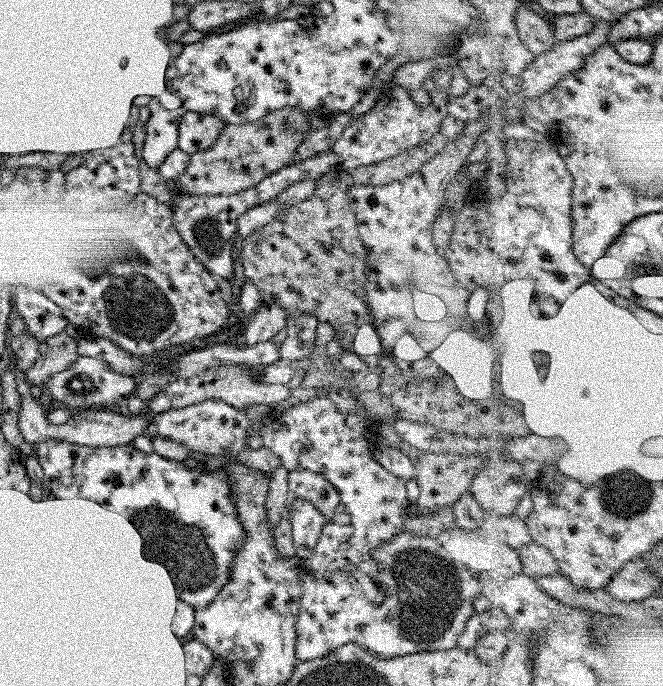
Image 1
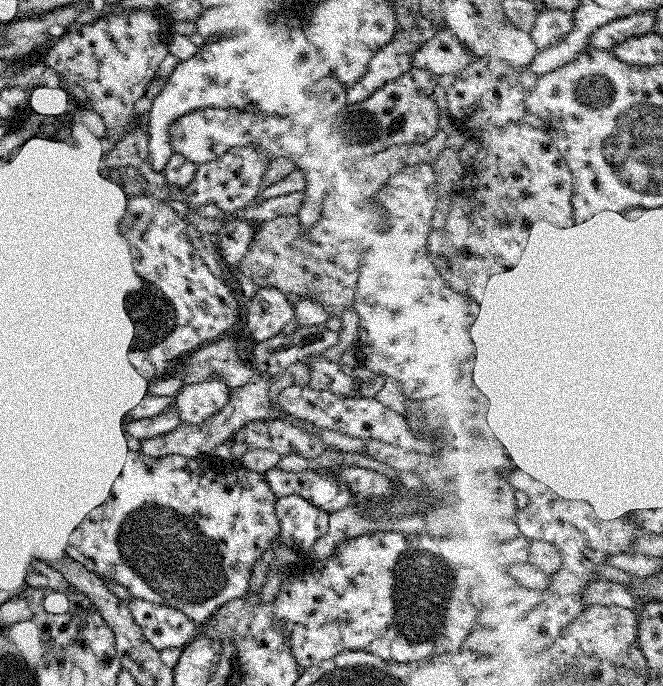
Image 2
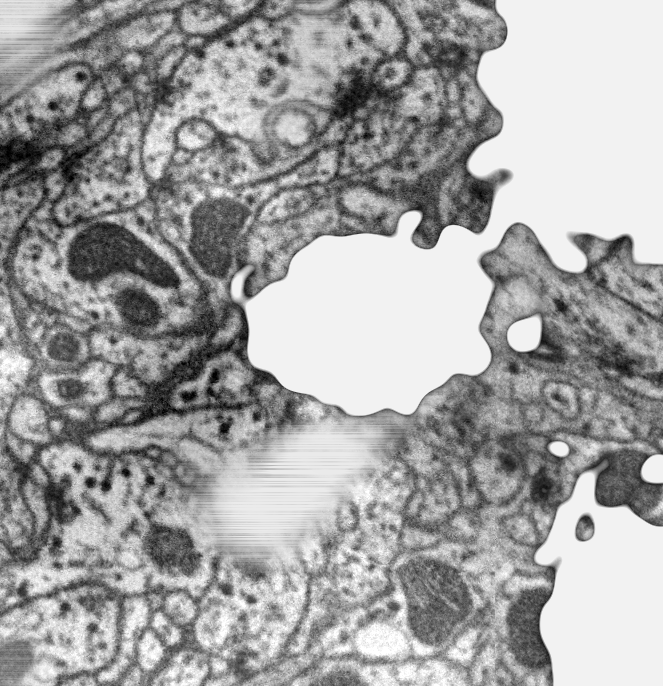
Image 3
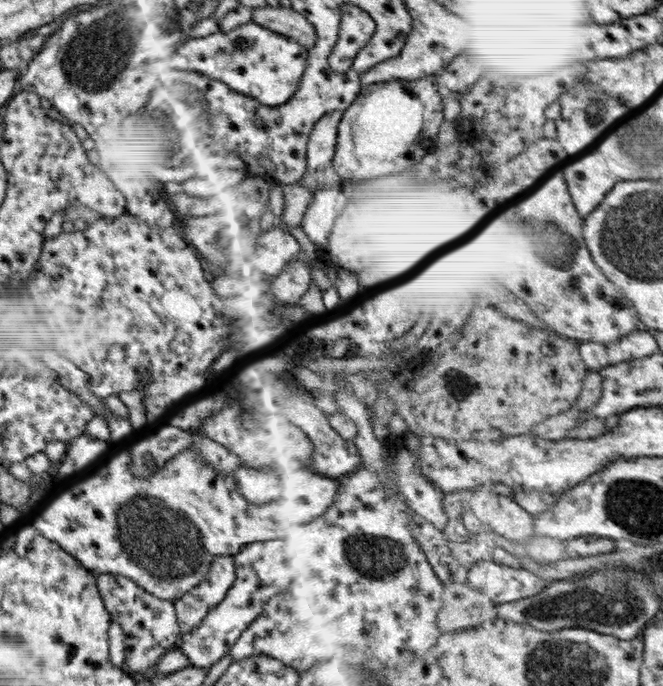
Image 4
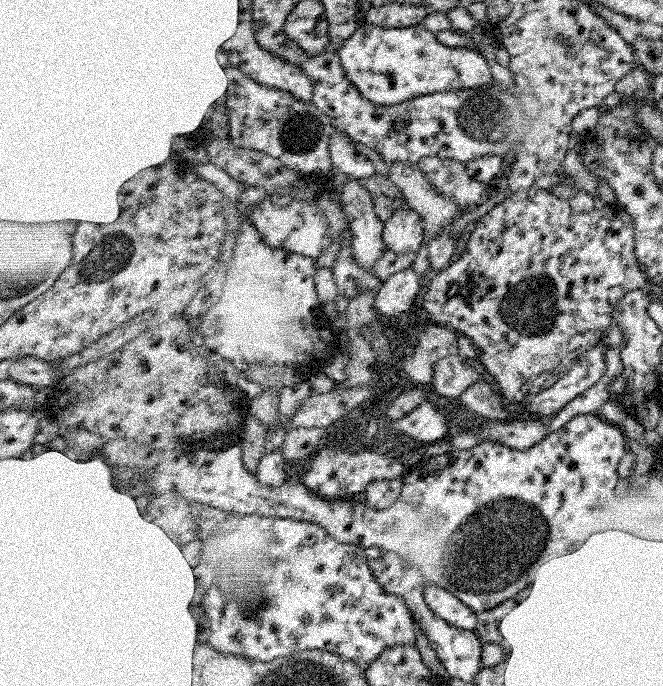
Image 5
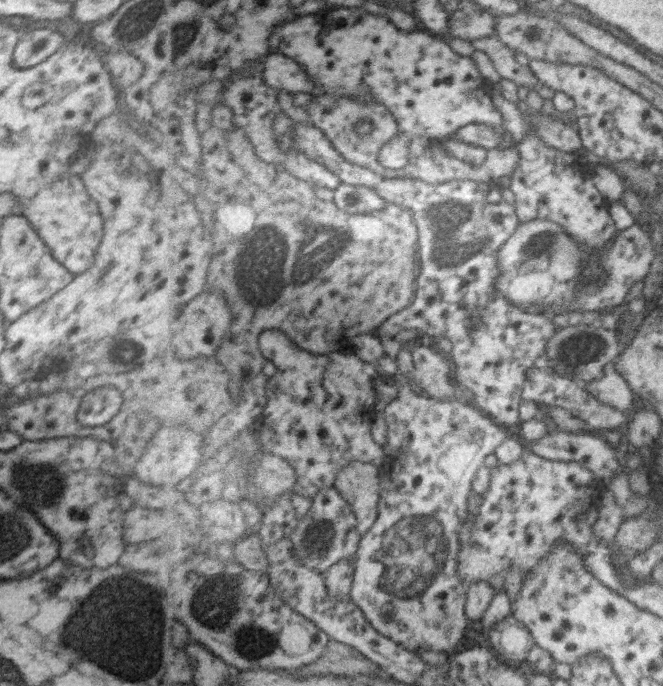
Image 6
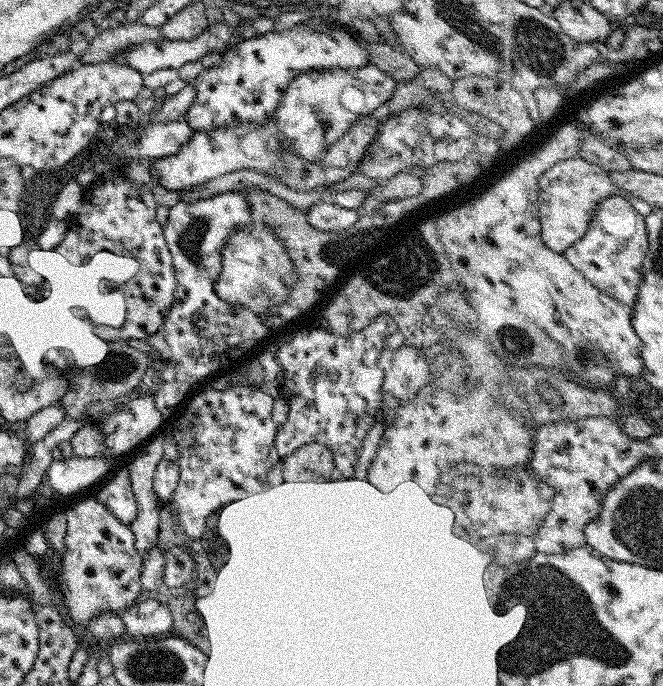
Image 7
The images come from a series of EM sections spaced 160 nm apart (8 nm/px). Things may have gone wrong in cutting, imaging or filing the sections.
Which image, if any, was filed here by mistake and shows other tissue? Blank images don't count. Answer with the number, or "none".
none

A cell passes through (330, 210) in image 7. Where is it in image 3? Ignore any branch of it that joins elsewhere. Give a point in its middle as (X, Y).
(289, 203)

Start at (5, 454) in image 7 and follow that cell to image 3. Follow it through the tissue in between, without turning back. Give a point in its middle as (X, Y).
(28, 418)

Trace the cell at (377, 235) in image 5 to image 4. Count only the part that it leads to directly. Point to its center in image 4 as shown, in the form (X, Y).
(289, 285)

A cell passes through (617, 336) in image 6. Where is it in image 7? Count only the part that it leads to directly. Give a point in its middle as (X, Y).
(113, 371)

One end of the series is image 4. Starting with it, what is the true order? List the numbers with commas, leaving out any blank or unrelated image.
4, 5, 2, 1, 3, 6, 7

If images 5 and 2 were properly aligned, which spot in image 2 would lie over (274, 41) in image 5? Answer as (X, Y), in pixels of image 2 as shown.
(385, 34)

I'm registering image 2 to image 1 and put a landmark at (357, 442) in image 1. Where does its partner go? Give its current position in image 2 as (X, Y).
(360, 449)

